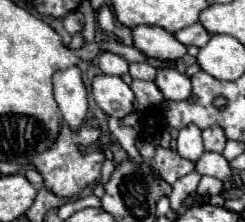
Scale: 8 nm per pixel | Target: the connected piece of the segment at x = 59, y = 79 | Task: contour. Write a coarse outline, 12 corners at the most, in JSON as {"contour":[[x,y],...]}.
{"contour":[[81,70],[53,76],[55,100],[71,130],[87,118]]}

